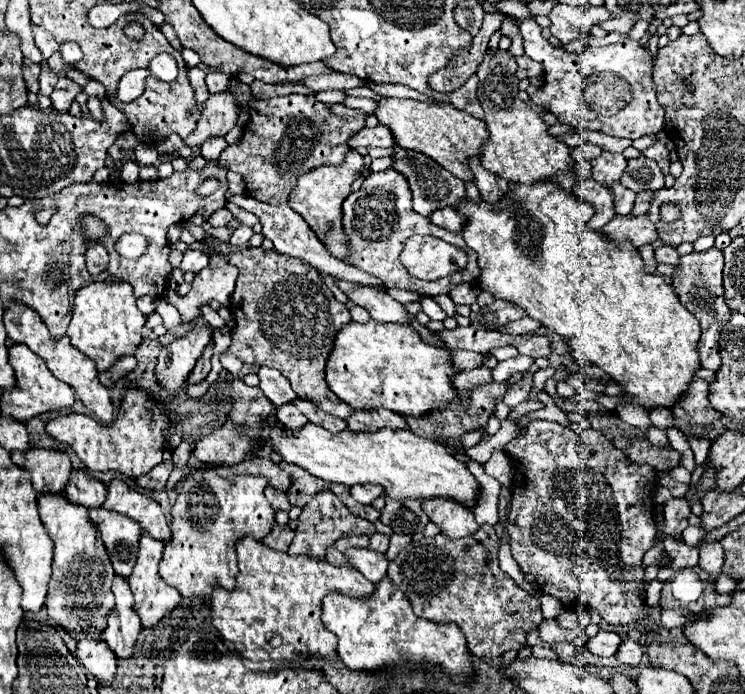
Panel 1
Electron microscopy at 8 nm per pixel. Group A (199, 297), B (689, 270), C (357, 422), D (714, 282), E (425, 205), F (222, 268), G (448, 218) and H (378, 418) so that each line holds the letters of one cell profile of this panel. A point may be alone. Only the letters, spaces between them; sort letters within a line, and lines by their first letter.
A F
B D
C H
E
G

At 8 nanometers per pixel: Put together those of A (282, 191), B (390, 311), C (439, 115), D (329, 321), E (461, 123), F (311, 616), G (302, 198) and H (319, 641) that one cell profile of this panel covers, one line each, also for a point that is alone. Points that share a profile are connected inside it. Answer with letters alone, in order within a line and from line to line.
A
B
C E
D
F H
G

